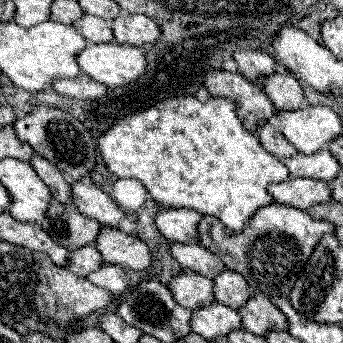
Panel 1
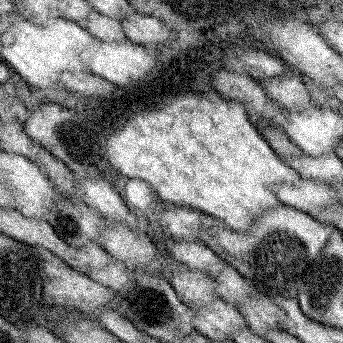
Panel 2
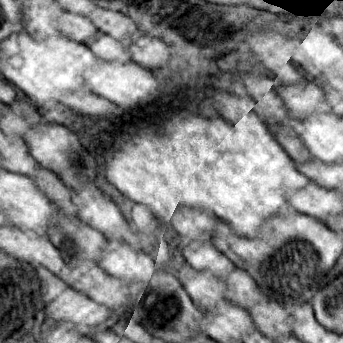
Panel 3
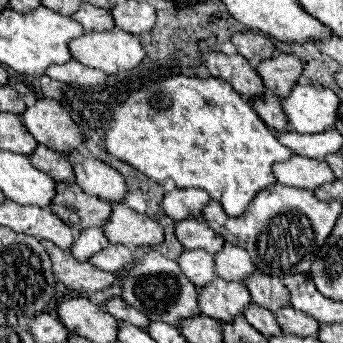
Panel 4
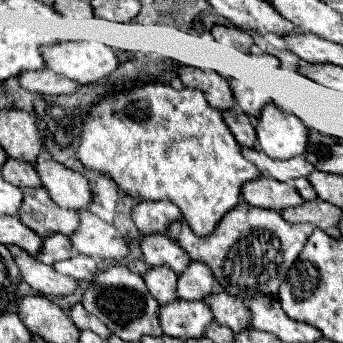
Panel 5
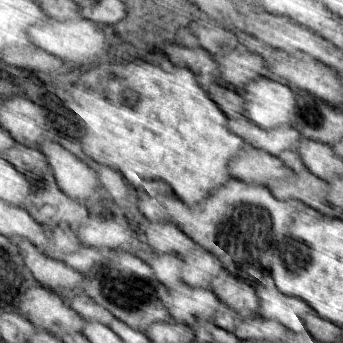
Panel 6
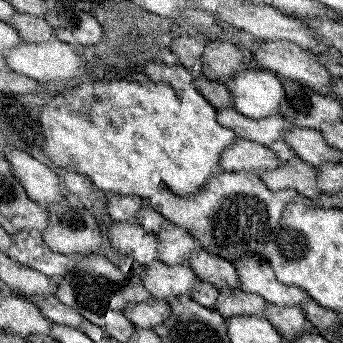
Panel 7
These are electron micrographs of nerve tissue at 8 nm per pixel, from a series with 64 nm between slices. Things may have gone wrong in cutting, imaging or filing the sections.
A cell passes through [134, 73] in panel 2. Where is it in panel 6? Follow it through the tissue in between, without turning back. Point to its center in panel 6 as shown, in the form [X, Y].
[76, 40]

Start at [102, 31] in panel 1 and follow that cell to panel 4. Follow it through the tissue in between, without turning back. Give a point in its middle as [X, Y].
[92, 18]

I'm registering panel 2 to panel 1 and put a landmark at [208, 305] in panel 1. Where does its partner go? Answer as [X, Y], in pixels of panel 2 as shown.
[217, 309]

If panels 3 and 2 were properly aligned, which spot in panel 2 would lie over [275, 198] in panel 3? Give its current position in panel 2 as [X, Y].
[257, 189]

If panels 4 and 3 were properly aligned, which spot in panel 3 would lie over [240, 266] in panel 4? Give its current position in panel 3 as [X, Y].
[240, 286]

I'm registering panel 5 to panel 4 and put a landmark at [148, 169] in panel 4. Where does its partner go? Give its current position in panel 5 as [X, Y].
[124, 183]

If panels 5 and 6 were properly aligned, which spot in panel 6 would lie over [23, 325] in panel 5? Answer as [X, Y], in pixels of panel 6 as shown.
[33, 326]

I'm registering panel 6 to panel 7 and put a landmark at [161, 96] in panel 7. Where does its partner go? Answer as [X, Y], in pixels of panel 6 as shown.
[178, 77]

